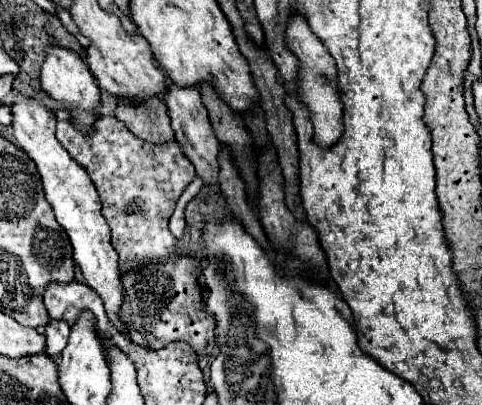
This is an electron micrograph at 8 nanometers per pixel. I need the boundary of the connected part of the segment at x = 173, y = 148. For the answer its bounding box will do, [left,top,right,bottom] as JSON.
[56,117,196,261]

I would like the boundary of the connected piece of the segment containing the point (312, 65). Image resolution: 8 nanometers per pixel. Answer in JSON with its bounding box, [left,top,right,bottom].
[286,15,342,145]

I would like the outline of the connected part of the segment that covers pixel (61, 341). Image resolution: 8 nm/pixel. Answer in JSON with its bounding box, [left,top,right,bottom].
[46,321,70,357]

